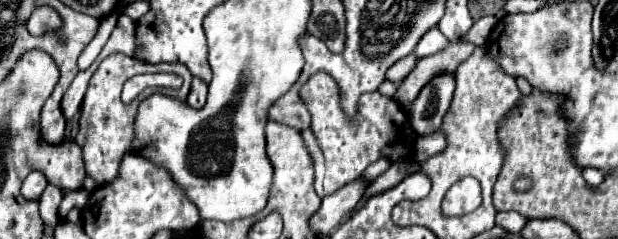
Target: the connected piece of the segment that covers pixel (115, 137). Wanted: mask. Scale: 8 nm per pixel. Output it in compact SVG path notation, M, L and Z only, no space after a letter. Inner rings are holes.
M122 53L110 55L106 57L104 63L100 63L98 71L92 75L90 79L90 89L84 97L84 107L82 107L82 119L80 119L80 131L78 131L78 145L84 151L84 161L86 161L86 171L90 177L94 177L96 187L100 187L102 183L110 183L114 177L118 177L118 165L122 163L122 157L126 155L126 151L130 149L132 141L134 141L134 121L137 113L136 109L131 109L131 103L124 105L121 100L121 93L124 83L140 73L164 73L164 71L172 71L176 75L180 75L184 79L182 87L177 90L171 90L170 96L186 101L188 91L190 91L190 81L192 75L185 65L181 63L142 63L142 61L134 61L128 59Z

